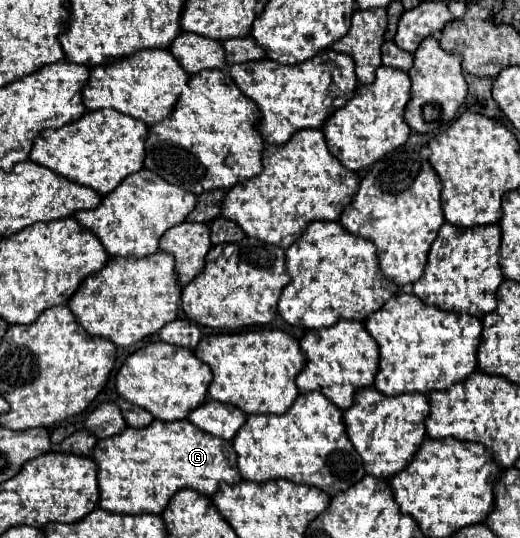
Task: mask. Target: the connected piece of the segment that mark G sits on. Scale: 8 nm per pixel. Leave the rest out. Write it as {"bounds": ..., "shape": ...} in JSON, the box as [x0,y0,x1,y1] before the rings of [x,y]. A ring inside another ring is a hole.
{"bounds":[92,419,240,513],"shape":[[[154,419],[142,429],[126,427],[122,433],[98,441],[92,459],[98,465],[98,505],[112,513],[162,513],[180,489],[194,489],[212,497],[220,483],[234,485],[240,481],[232,443],[200,431],[186,419]]]}

